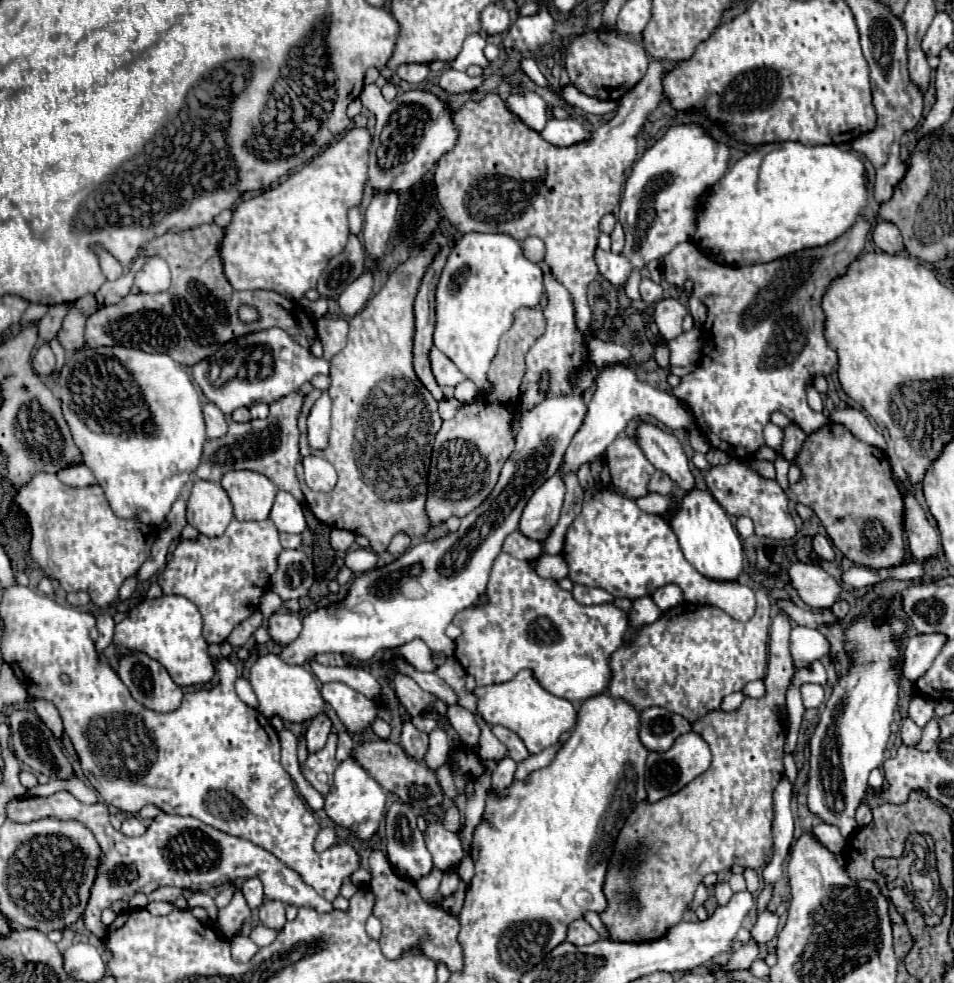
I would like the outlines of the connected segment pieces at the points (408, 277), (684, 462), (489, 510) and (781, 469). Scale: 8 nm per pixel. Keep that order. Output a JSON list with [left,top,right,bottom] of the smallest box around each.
[[297,219,461,553],[637,425,695,491],[281,365,595,665],[775,457,791,489]]

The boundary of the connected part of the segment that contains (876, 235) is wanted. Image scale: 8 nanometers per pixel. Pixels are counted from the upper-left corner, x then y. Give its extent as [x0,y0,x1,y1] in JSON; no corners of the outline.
[873,221,903,255]

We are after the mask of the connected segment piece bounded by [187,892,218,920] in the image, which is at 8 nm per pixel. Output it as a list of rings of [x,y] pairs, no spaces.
[[[200,892],[194,893],[188,899],[187,903],[188,903],[188,907],[190,908],[199,906],[206,909],[211,920],[215,919],[217,916],[218,909],[215,905],[214,899],[208,894],[205,894],[205,893],[203,894]]]

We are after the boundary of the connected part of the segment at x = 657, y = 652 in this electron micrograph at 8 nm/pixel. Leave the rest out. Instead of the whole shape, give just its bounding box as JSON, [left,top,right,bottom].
[609,589,771,723]

